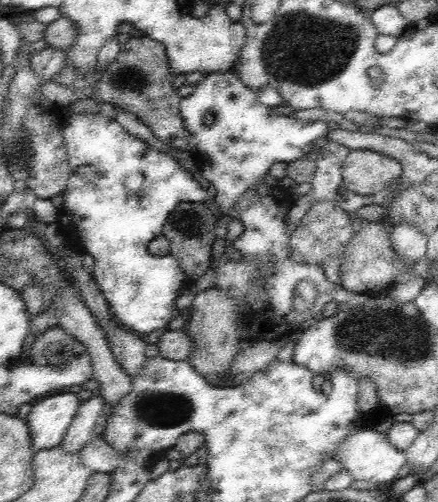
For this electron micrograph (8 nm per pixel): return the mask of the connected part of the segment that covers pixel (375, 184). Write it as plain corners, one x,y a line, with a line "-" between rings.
369,149
350,150
341,165
341,187
359,195
379,193
402,175
399,161

